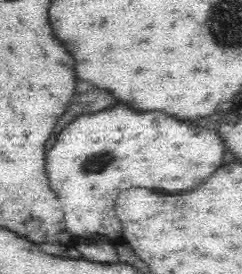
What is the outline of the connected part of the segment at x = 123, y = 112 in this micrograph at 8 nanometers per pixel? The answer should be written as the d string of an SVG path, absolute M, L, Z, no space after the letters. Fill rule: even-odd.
M116 103L100 113L82 115L64 127L54 147L46 155L46 173L52 190L62 197L62 207L66 211L64 223L72 235L116 239L122 235L120 221L110 219L118 189L156 187L168 191L170 195L190 191L204 183L204 179L210 177L218 167L222 167L224 153L224 139L220 139L220 135L216 135L212 129L192 125L190 121L178 121L166 113L136 113Z

